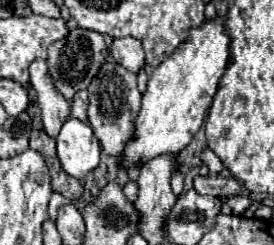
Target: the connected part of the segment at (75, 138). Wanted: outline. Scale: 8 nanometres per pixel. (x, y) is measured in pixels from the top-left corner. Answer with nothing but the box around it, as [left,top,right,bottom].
[56,119,100,179]

